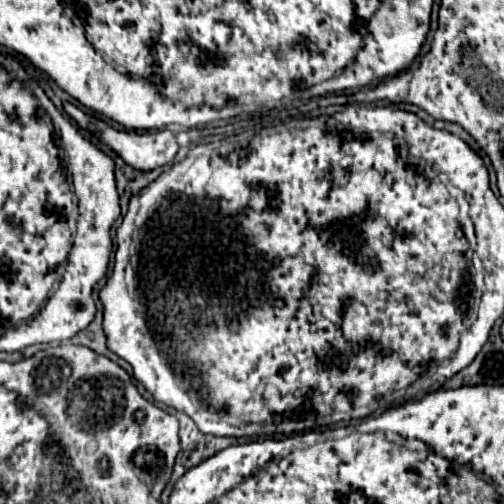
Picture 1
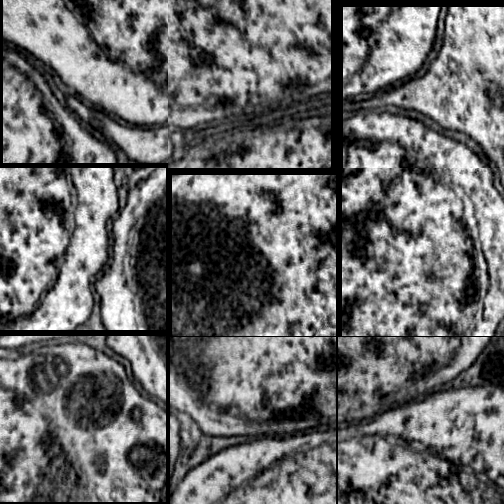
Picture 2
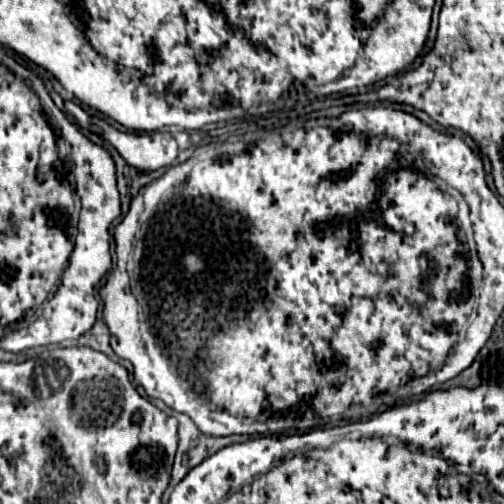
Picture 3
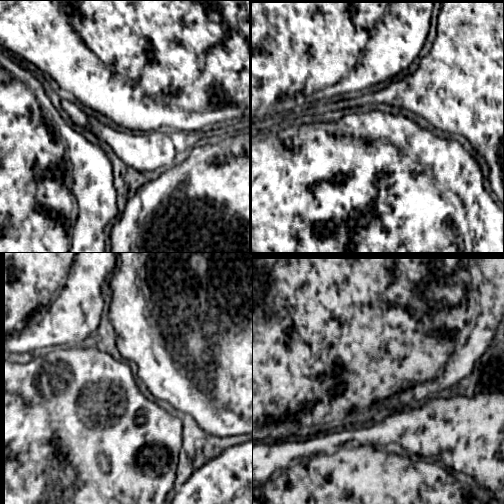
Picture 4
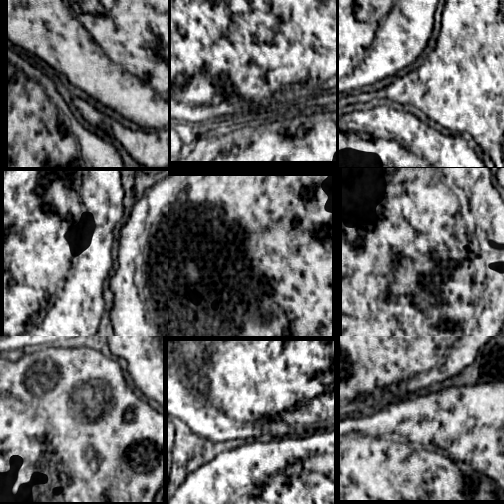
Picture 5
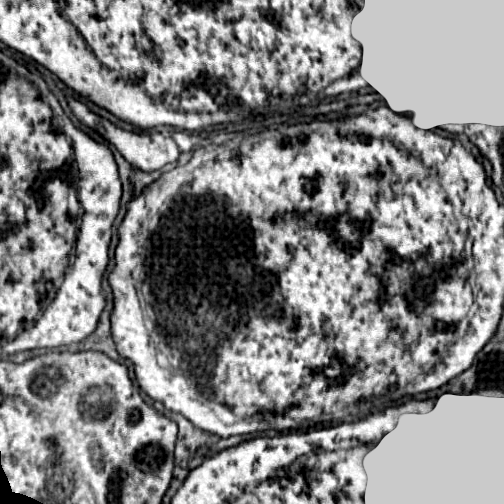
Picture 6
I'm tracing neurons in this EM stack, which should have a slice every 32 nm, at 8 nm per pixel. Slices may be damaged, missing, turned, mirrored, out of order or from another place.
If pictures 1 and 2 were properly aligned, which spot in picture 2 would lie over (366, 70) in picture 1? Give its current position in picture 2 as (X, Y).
(372, 77)

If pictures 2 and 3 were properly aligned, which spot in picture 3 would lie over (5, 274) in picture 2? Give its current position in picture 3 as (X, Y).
(8, 281)

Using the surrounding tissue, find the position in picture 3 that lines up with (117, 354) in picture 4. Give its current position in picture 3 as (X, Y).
(112, 354)

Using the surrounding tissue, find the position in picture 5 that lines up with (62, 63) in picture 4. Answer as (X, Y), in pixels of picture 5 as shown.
(73, 60)

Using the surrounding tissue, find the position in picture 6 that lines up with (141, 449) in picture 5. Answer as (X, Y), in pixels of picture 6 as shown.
(147, 452)

